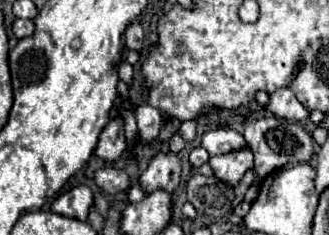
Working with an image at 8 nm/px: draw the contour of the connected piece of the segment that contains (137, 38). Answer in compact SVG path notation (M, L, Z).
M139 23L127 25L125 43L127 43L127 49L133 49L133 51L139 51L143 47L143 29Z

